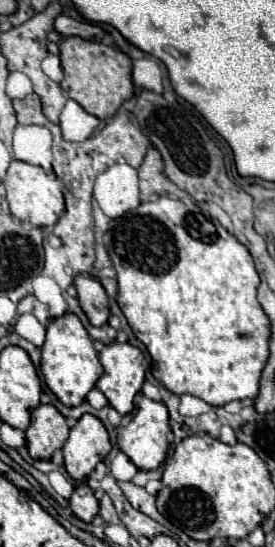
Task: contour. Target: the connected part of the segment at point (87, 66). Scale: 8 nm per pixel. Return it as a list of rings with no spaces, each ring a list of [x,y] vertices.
[[[77,36],[63,38],[59,46],[59,58],[63,68],[61,88],[73,98],[83,110],[93,114],[99,120],[107,120],[115,116],[119,106],[133,98],[133,80],[131,80],[131,58],[119,52],[113,46],[105,46],[99,42],[87,42]]]

